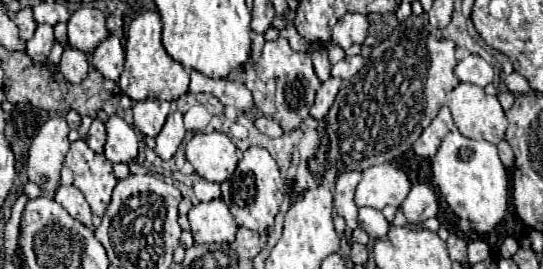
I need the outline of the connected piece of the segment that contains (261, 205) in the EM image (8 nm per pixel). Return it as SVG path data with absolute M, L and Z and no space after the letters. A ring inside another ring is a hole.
M248 147L234 175L222 185L222 201L228 205L238 227L246 227L258 233L266 233L274 227L274 217L284 199L284 181L274 157L262 147Z

